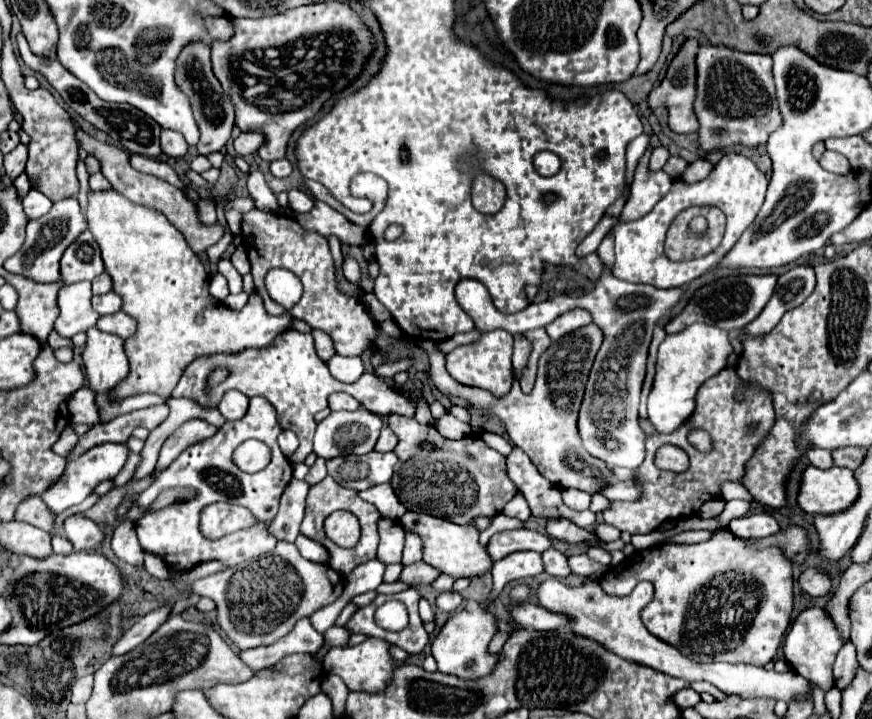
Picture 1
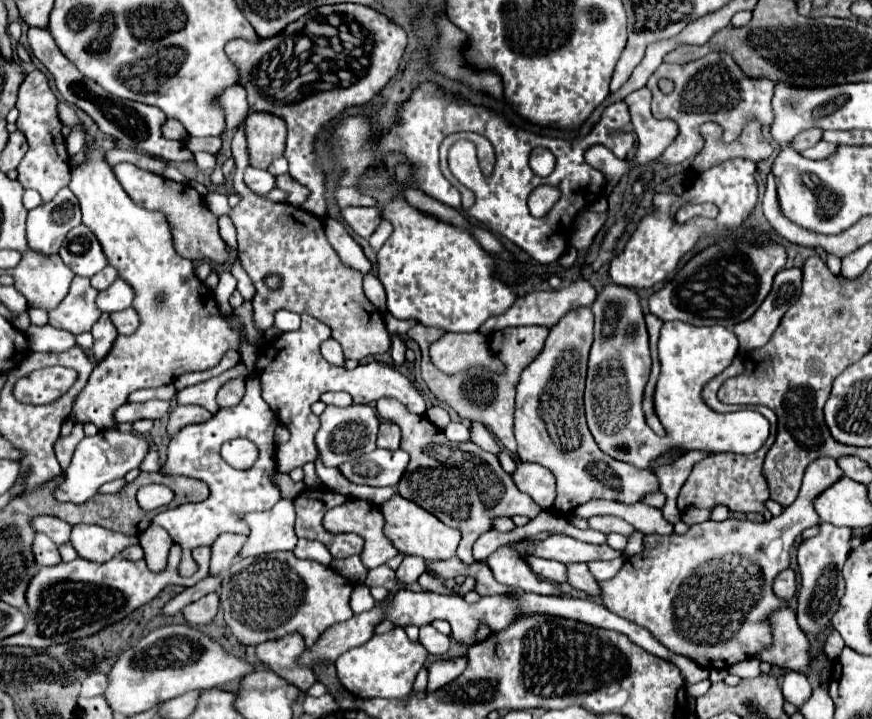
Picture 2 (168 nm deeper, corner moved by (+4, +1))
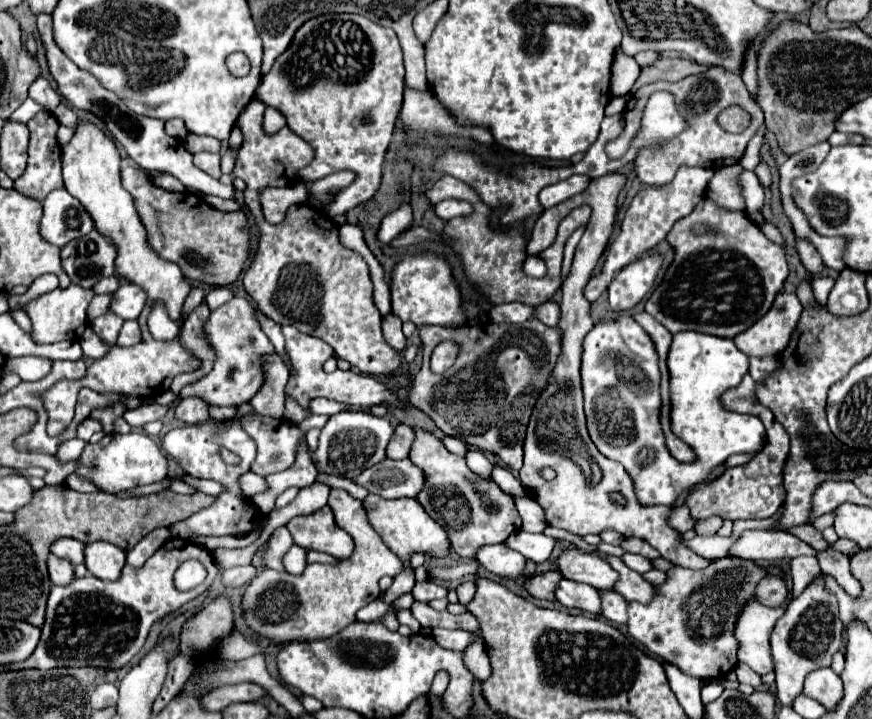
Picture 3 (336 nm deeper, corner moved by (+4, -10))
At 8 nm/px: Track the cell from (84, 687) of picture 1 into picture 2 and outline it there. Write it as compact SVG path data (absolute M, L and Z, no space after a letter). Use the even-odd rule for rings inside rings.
M92 673L84 683L82 683L82 695L84 697L96 697L96 695L102 695L104 689L106 689L106 675L102 673Z

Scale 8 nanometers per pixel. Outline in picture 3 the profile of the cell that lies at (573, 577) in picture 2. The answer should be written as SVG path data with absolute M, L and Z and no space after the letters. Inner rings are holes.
M598 590L602 600L602 616L616 624L626 624L626 600L614 590Z

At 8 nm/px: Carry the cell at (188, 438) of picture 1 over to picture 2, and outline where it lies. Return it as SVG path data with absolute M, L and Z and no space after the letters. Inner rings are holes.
M176 405L174 411L170 413L170 421L168 421L168 433L174 435L178 433L184 425L188 423L204 423L212 417L212 413L208 413L204 407L194 407L194 405Z

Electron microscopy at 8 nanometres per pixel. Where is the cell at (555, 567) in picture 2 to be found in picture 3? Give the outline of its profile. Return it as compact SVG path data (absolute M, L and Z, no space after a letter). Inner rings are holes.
M562 578L556 584L556 600L568 608L578 608L584 612L592 612L592 614L600 614L598 610L598 592L592 586L580 584L580 582L572 582Z

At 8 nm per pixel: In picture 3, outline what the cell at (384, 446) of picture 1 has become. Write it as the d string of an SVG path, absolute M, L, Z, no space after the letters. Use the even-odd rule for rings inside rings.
M398 424L390 442L388 442L388 448L386 448L386 456L390 460L402 460L402 458L408 458L408 452L410 452L410 446L412 446L412 440L414 440L414 432L410 426L406 424Z

